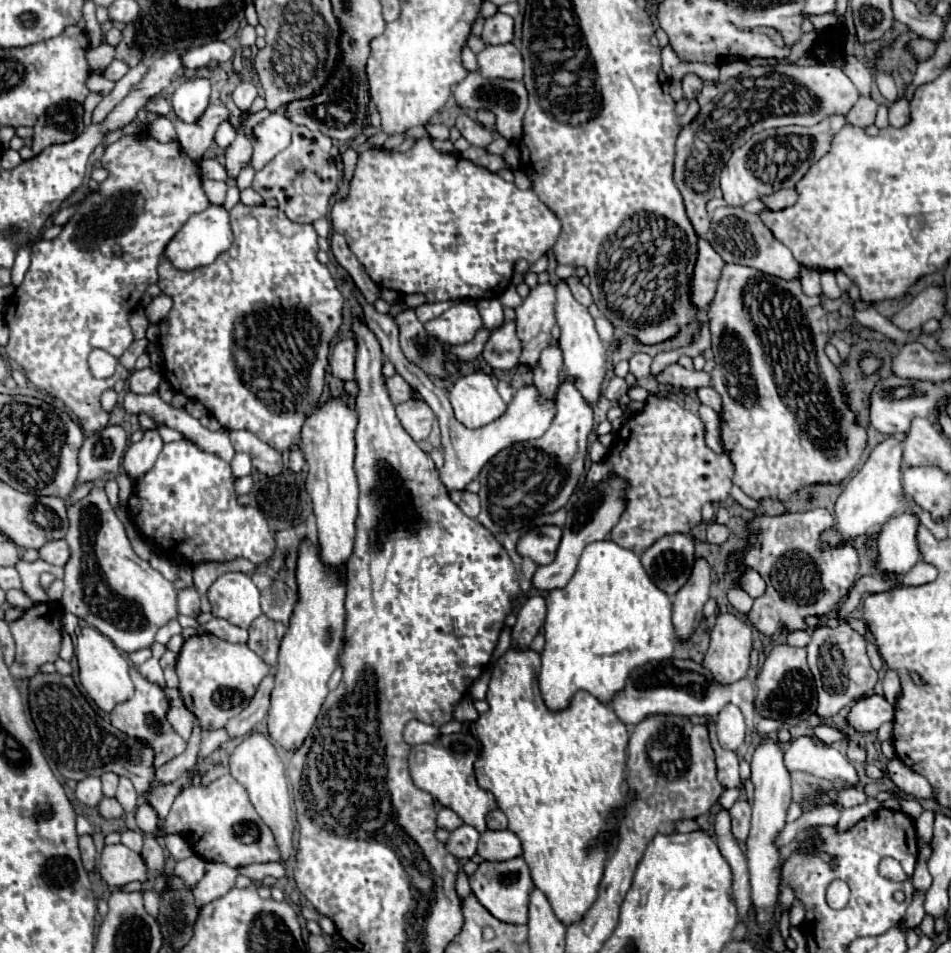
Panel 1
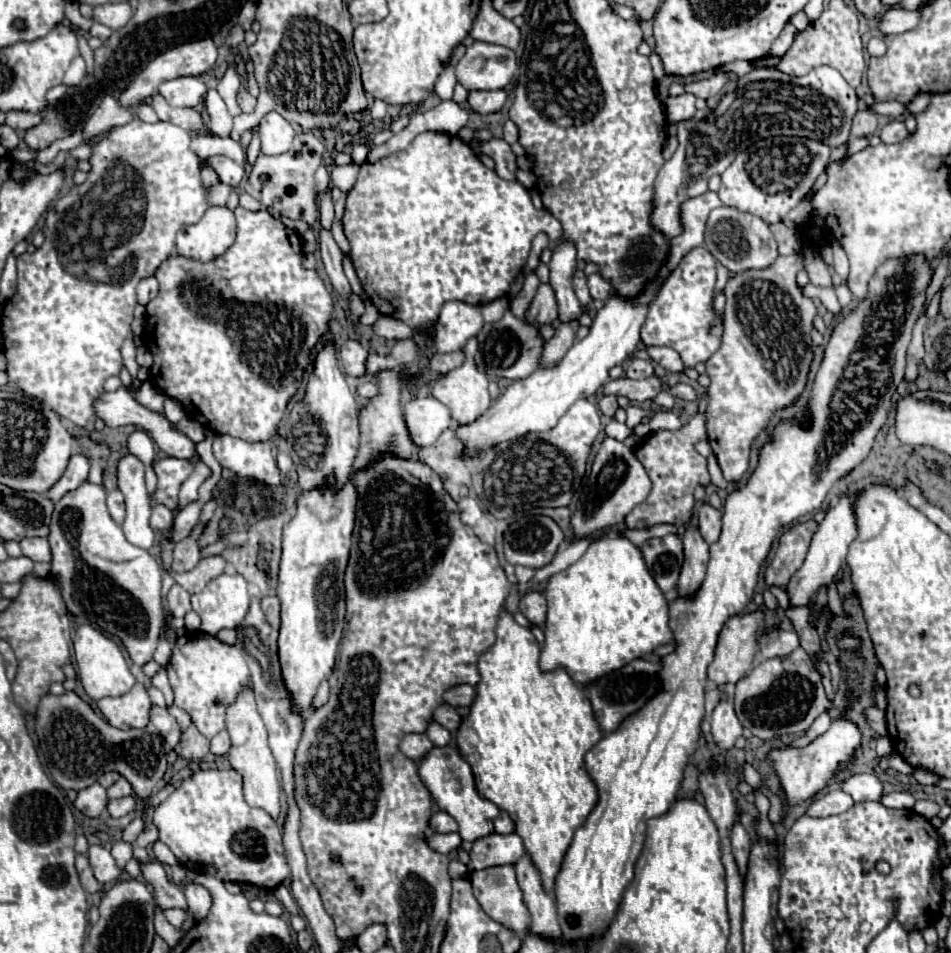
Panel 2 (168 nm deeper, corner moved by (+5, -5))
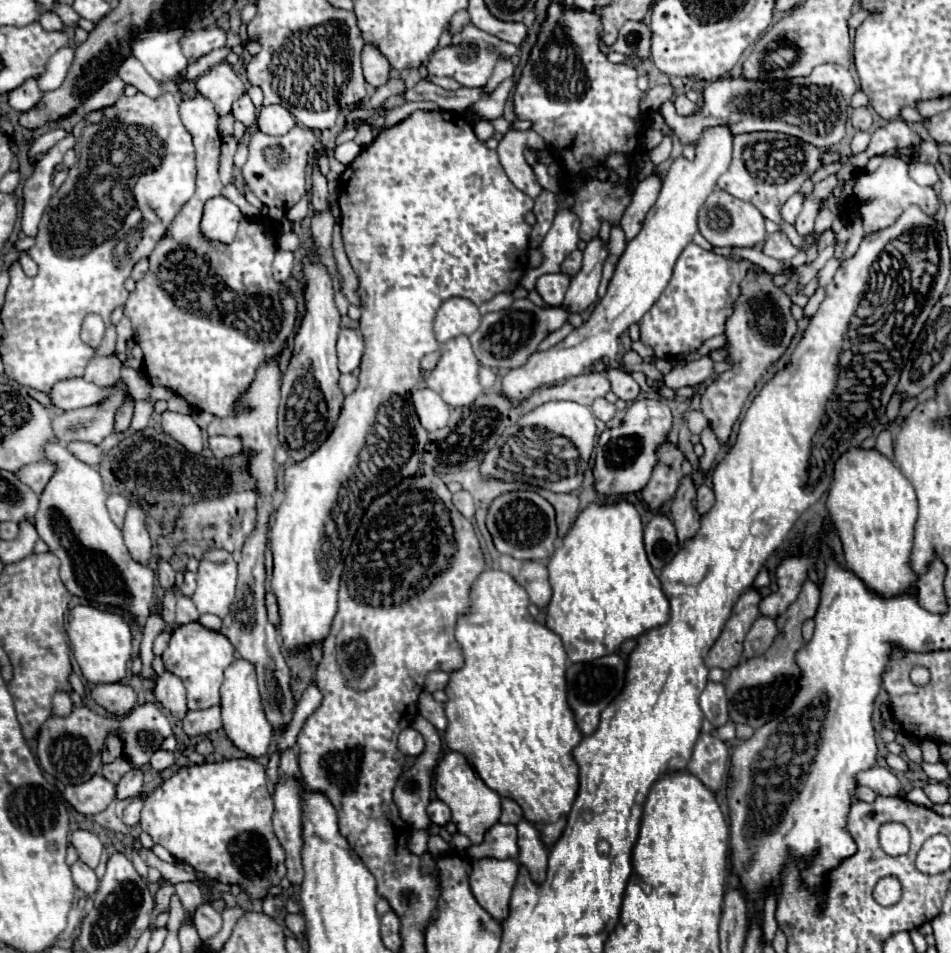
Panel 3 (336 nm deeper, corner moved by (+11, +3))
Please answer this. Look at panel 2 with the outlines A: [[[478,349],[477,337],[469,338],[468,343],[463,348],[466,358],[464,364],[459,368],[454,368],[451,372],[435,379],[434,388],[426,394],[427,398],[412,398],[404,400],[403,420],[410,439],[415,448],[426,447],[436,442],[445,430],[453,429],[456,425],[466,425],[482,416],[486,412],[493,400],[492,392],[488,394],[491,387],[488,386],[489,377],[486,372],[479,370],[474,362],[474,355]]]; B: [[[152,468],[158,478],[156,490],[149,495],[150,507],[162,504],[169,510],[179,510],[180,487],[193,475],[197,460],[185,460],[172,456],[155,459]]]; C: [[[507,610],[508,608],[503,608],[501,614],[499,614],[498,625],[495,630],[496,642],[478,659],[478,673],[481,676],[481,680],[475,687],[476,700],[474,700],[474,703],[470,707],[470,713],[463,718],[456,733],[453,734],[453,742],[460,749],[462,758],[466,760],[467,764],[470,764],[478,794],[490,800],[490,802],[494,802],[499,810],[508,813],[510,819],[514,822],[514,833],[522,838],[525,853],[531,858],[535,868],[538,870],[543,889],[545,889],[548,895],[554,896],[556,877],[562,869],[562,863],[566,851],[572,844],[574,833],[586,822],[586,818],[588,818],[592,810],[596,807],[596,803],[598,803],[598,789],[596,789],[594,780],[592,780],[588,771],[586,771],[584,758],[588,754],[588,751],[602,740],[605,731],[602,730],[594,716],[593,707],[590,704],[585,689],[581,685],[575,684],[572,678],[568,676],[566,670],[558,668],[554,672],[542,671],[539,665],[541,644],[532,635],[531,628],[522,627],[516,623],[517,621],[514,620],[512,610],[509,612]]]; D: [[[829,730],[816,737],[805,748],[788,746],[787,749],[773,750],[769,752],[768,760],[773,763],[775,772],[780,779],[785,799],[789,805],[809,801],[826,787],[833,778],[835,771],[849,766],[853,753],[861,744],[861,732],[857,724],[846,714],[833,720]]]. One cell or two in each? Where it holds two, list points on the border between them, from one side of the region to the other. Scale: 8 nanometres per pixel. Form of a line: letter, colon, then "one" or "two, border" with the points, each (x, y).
A: two, border (429, 392), (447, 408), (452, 420), (456, 424)
B: one
C: one
D: one

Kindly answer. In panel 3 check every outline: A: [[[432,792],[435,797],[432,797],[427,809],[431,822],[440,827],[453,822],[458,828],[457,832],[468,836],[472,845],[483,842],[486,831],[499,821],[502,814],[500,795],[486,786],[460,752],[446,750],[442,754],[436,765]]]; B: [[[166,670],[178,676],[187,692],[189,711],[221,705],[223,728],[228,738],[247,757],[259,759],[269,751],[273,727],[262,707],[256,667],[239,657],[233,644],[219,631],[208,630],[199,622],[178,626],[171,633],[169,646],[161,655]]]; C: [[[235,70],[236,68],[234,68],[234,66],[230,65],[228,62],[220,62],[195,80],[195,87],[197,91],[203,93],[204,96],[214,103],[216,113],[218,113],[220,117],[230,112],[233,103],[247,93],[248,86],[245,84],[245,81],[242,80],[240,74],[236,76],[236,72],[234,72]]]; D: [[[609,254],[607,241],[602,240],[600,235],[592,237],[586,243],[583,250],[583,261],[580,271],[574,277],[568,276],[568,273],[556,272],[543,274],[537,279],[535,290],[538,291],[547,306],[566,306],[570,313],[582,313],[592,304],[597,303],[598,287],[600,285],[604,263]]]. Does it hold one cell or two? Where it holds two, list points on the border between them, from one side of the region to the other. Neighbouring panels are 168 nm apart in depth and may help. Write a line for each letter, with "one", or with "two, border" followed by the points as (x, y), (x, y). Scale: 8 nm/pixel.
A: two, border (434, 797), (441, 799), (447, 805), (450, 810), (451, 820)
B: two, border (238, 656), (225, 668), (224, 678), (219, 689), (220, 703)
C: one
D: two, border (571, 277), (562, 300), (563, 304)

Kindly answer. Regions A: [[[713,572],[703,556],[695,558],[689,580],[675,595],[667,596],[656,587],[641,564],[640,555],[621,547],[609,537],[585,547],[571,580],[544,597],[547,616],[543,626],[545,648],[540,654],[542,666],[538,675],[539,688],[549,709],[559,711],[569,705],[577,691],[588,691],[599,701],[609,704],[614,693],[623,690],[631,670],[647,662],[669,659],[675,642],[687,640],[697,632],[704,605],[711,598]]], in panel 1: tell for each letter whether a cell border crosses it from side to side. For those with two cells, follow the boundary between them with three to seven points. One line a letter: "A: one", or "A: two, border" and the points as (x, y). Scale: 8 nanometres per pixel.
A: two, border (671, 597), (671, 620), (678, 639)

